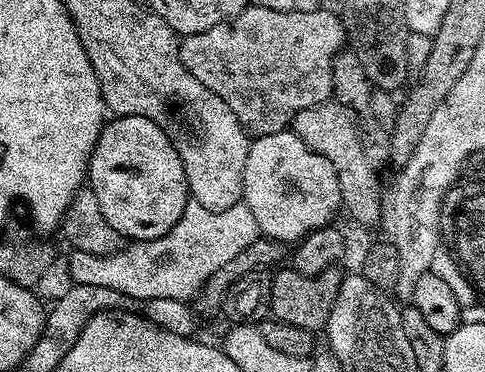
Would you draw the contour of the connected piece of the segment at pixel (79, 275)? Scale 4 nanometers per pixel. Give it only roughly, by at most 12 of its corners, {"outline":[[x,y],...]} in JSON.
{"outline":[[191,199],[160,238],[71,251],[71,281],[134,302],[197,297],[259,238],[244,202]]}

